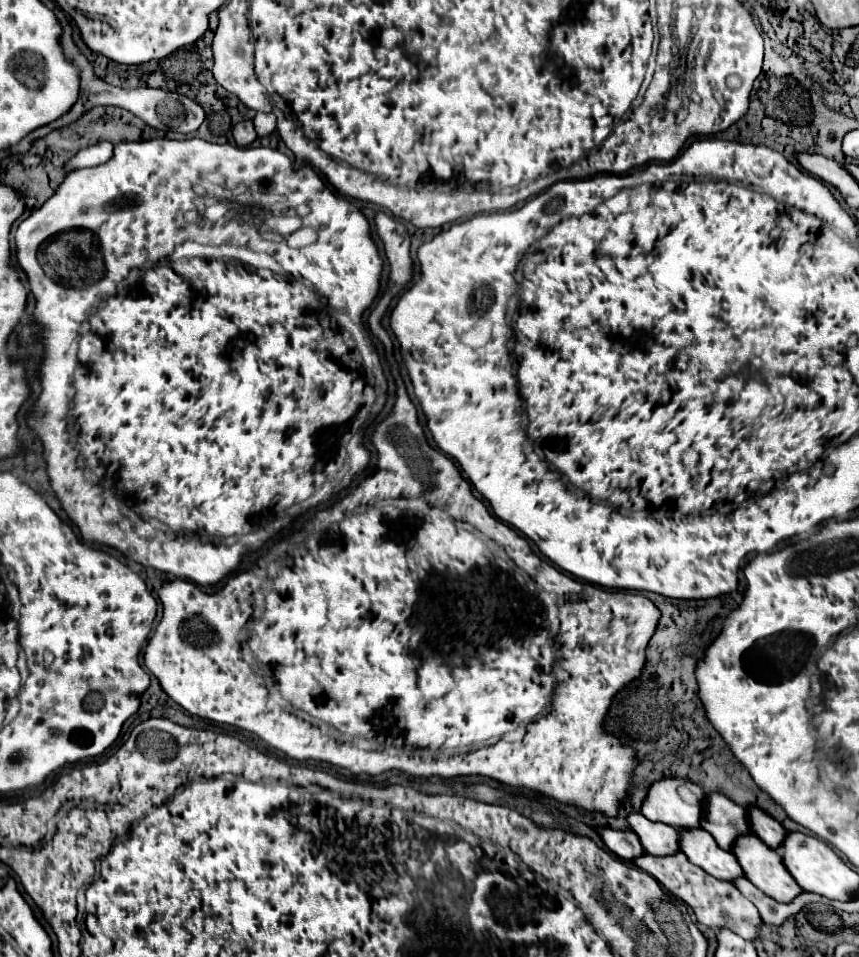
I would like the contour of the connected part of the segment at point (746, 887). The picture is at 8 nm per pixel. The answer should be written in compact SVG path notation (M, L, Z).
M739 877L739 879L733 879L735 887L757 907L759 915L763 921L767 923L773 923L773 925L781 925L787 917L795 915L797 911L801 911L801 907L805 905L801 899L795 897L795 901L791 903L777 903L775 899L771 899L769 895L761 893L749 879L745 877Z

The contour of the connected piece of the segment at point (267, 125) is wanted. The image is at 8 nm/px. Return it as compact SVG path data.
M257 113L253 121L255 121L255 131L259 137L265 137L275 131L275 115L273 113Z

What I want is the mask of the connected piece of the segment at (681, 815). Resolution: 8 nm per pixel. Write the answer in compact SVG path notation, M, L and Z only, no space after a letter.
M663 777L651 783L641 813L651 821L661 821L675 829L699 827L703 797L703 789L689 779Z

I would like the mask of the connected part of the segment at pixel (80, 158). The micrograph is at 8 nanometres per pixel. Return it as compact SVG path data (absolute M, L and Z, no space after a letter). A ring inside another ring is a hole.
M101 141L97 145L85 147L85 149L81 149L77 155L73 155L67 161L67 173L77 171L77 169L85 169L85 167L95 167L95 165L107 163L111 159L111 155L113 155L113 145L107 143L107 141Z

